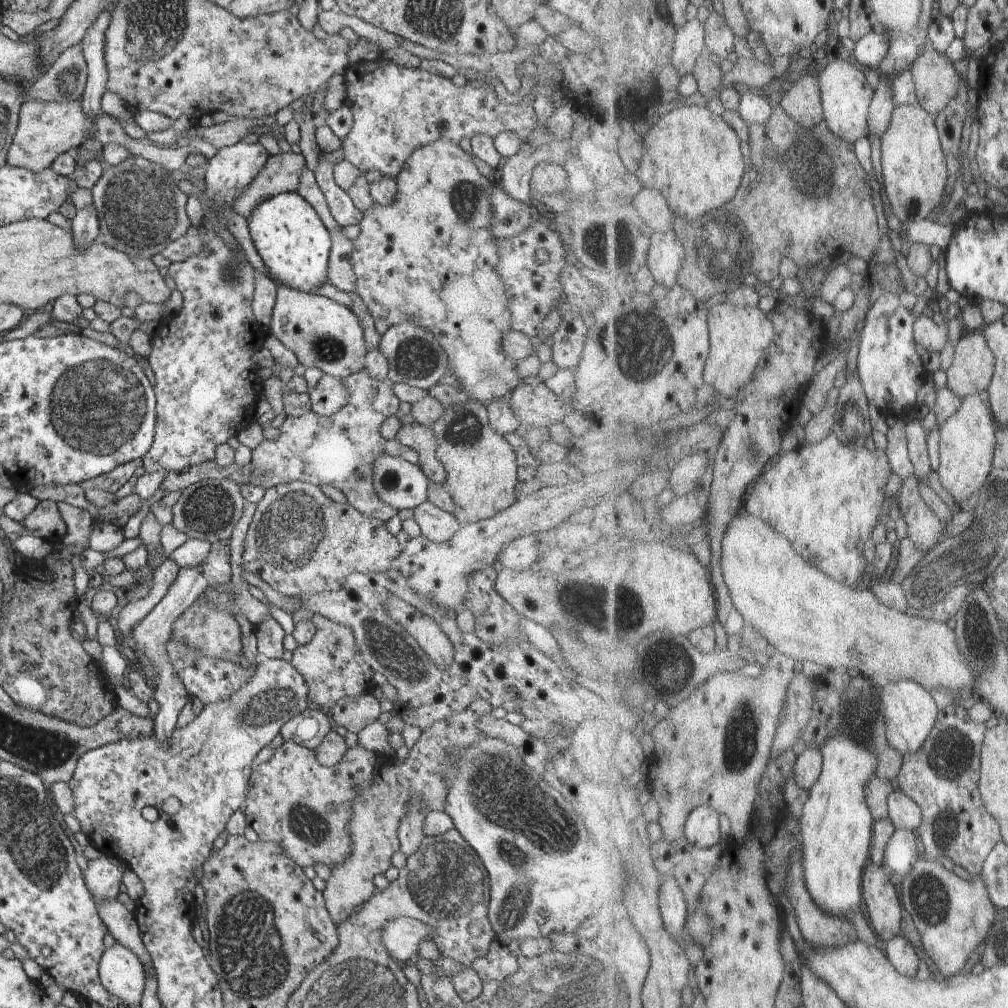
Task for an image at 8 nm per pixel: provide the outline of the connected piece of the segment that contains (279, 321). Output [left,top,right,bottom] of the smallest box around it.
[267,285,368,379]

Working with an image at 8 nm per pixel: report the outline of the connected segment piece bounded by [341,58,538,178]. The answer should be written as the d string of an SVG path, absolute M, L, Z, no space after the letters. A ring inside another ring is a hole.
M378 58L372 62L360 61L350 65L344 74L348 105L353 116L353 126L347 138L341 140L344 159L356 166L360 173L378 171L386 177L396 177L402 172L408 158L416 149L435 140L452 140L458 144L462 138L472 138L476 134L486 134L494 138L500 132L524 132L524 140L532 134L538 122L538 117L530 105L522 102L517 105L506 105L501 102L498 90L487 86L473 88L466 83L456 86L445 76L432 74L420 67L405 68L398 66L387 58Z

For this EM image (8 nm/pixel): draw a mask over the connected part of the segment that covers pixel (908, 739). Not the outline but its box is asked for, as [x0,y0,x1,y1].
[882,680,943,754]

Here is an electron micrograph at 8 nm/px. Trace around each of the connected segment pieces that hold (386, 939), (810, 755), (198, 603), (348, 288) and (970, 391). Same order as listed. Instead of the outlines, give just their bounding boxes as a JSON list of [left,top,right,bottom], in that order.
[[380,917,434,962],[795,747,825,790],[170,595,244,661],[328,226,357,294],[948,332,998,397]]

